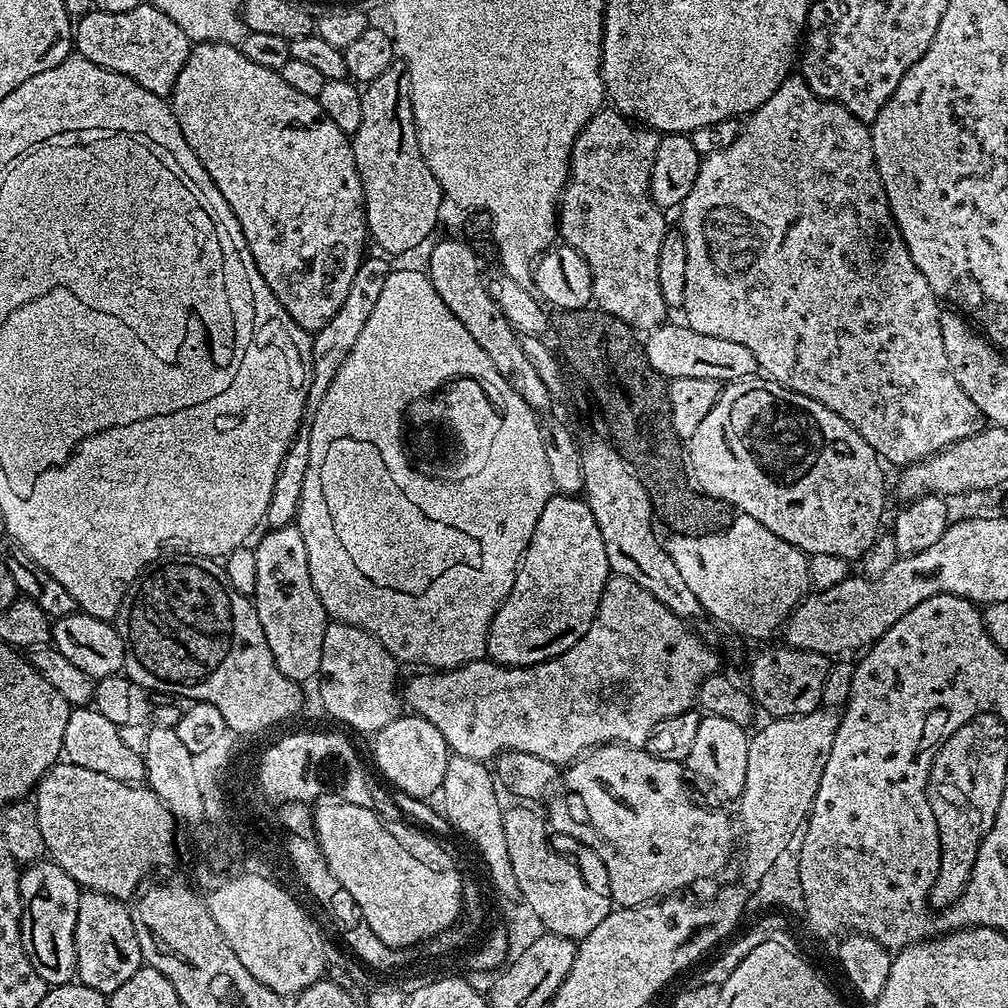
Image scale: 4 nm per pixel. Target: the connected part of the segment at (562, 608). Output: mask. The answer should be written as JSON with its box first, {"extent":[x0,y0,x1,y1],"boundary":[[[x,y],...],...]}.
{"extent":[487,494,610,668],"boundary":[[[553,494],[542,506],[527,550],[520,562],[510,594],[500,603],[488,631],[487,659],[504,668],[529,668],[546,662],[574,646],[590,630],[610,575],[602,530],[594,522],[587,500],[576,496]]]}

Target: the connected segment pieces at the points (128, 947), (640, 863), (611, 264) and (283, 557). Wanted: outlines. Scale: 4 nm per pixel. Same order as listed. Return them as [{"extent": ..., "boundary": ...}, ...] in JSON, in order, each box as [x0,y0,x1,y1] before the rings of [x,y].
[{"extent":[74,891,142,994],"boundary":[[[81,891],[78,902],[78,922],[74,930],[76,943],[76,976],[79,983],[105,994],[111,994],[126,982],[126,978],[133,976],[142,966],[138,934],[134,930],[131,911],[121,901],[101,892]]]},{"extent":[562,744,734,908],"boundary":[[[598,744],[594,748],[589,748],[588,751],[585,752],[584,755],[580,757],[579,760],[573,760],[571,764],[567,765],[567,767],[563,769],[562,784],[564,780],[565,786],[568,787],[569,790],[572,791],[573,794],[576,795],[578,799],[580,799],[580,816],[584,820],[580,820],[577,822],[576,832],[578,835],[580,835],[581,842],[584,843],[585,846],[588,847],[590,851],[597,852],[597,854],[600,855],[600,860],[602,863],[604,863],[605,870],[608,871],[608,888],[609,889],[607,888],[607,891],[610,893],[611,899],[615,901],[615,903],[619,905],[619,907],[621,908],[636,908],[640,904],[651,904],[665,896],[671,896],[673,894],[679,893],[681,890],[691,889],[688,887],[690,887],[691,884],[695,882],[695,880],[704,880],[707,878],[707,876],[718,875],[719,872],[722,871],[723,868],[727,866],[728,859],[730,859],[732,856],[732,832],[734,836],[733,825],[732,825],[732,828],[730,825],[728,825],[728,820],[726,817],[723,816],[722,813],[711,812],[711,810],[708,808],[699,808],[699,806],[696,805],[694,801],[692,801],[692,796],[690,793],[688,793],[687,786],[684,785],[684,776],[686,777],[685,769],[681,767],[681,765],[677,763],[677,761],[663,760],[662,758],[658,758],[657,756],[651,756],[651,754],[649,754],[649,752],[647,752],[647,750],[645,750],[644,748],[631,748],[629,744]]]},{"extent":[558,110,670,334],"boundary":[[[602,110],[586,122],[586,126],[578,134],[578,138],[572,147],[572,159],[568,161],[568,180],[564,183],[564,189],[560,191],[558,201],[558,236],[567,247],[573,248],[590,266],[592,271],[592,298],[595,307],[601,312],[608,312],[611,316],[617,316],[622,322],[629,324],[633,330],[639,330],[647,334],[654,328],[660,327],[669,319],[670,309],[668,303],[662,298],[662,290],[658,286],[658,250],[662,246],[662,238],[666,231],[664,225],[665,213],[652,202],[650,190],[650,170],[654,166],[654,154],[658,150],[658,142],[661,133],[653,132],[651,128],[645,128],[639,123],[633,122],[629,117],[623,116],[615,110]]]},{"extent":[254,526,330,682],"boundary":[[[289,526],[273,528],[265,533],[254,544],[258,562],[258,582],[254,593],[258,622],[262,622],[266,646],[270,646],[270,654],[274,654],[278,670],[282,670],[286,678],[305,682],[319,673],[322,640],[326,638],[330,617],[310,582],[306,542],[302,542],[300,529]]]}]

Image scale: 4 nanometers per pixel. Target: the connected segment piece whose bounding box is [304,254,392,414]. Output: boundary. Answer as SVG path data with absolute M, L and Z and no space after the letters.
M375 254L361 260L358 274L354 274L354 282L350 282L350 290L346 294L346 302L342 302L342 310L315 332L310 340L310 379L308 381L308 401L304 403L305 413L311 414L322 406L322 398L326 398L326 390L330 390L330 382L338 370L342 370L342 362L354 350L354 342L358 342L358 334L362 334L362 326L366 326L366 318L374 311L374 306L381 300L383 283L392 271L387 257Z

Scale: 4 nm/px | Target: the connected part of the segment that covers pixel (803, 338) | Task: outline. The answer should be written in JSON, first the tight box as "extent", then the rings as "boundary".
{"extent":[678,74,981,466],"boundary":[[[789,74],[782,82],[782,86],[778,86],[778,90],[770,94],[766,102],[762,102],[762,106],[748,113],[746,119],[739,125],[736,137],[730,146],[705,155],[701,159],[698,178],[694,178],[694,190],[690,190],[690,194],[684,199],[678,215],[680,215],[678,228],[683,232],[686,242],[686,294],[682,315],[685,316],[683,319],[687,327],[698,330],[698,334],[710,334],[714,338],[730,338],[730,342],[742,342],[742,346],[746,346],[746,350],[754,354],[757,365],[771,379],[777,380],[792,392],[822,402],[822,406],[846,418],[846,422],[850,422],[850,426],[854,426],[854,430],[862,434],[866,442],[870,442],[870,446],[881,461],[889,465],[890,463],[900,464],[899,466],[917,464],[920,460],[926,460],[944,448],[951,447],[952,444],[975,436],[981,430],[980,408],[972,401],[972,393],[964,390],[958,382],[949,361],[946,361],[946,370],[934,374],[928,384],[916,384],[916,388],[910,382],[886,384],[886,366],[882,368],[878,366],[876,334],[872,334],[872,322],[888,322],[890,316],[896,316],[896,304],[904,304],[904,300],[900,302],[900,298],[914,296],[914,282],[918,290],[918,284],[925,284],[926,278],[922,270],[918,270],[918,266],[914,264],[914,258],[910,256],[910,250],[902,238],[900,227],[892,216],[886,190],[876,169],[869,125],[863,120],[854,118],[854,114],[850,114],[850,110],[846,110],[841,104],[814,95],[803,76]]]}

